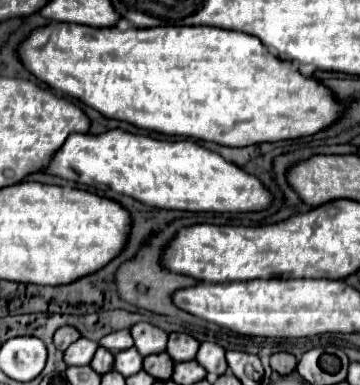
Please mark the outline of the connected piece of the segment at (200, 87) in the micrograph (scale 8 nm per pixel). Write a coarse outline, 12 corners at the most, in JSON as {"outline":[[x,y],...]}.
{"outline":[[49,23],[23,67],[139,129],[229,147],[343,111],[239,31]]}

